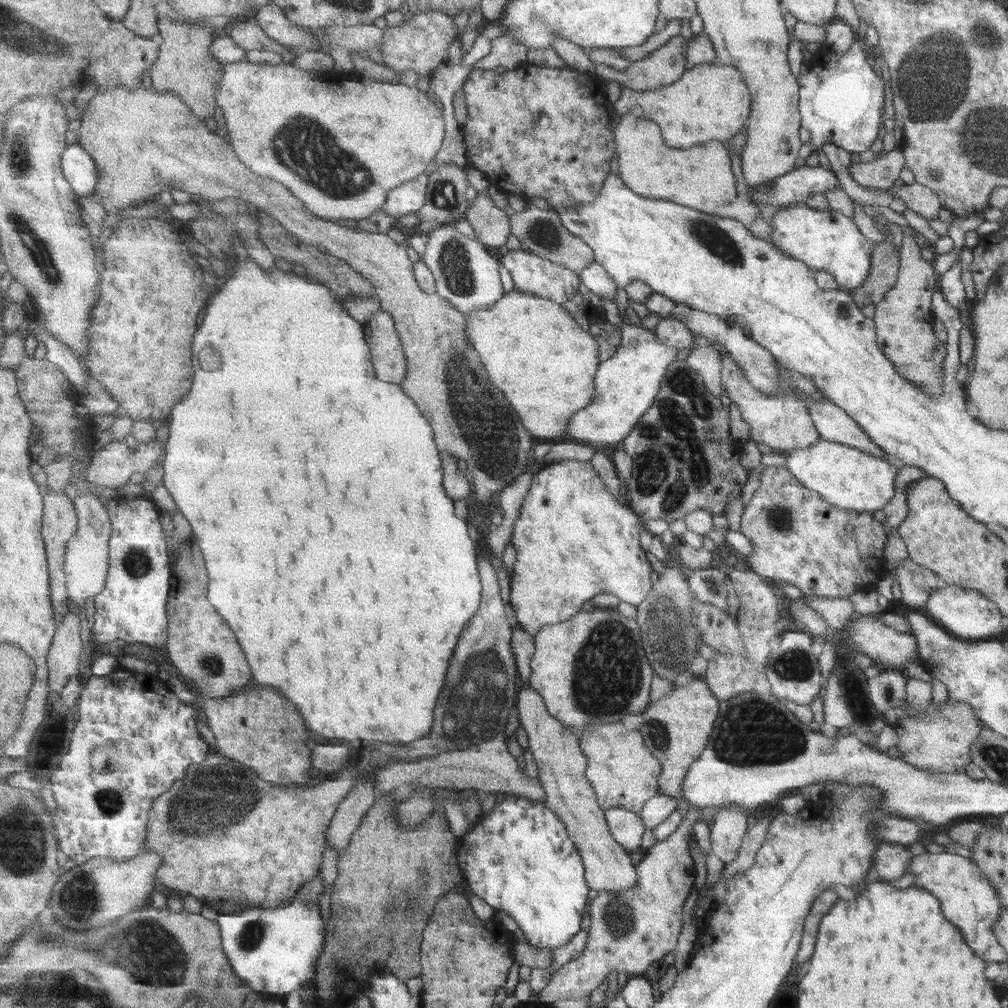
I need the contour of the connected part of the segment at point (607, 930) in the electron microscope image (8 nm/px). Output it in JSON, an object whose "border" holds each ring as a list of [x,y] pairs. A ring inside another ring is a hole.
{"border":[[[687,802],[682,803],[682,814],[685,816],[677,831],[673,832],[669,839],[656,842],[645,851],[644,858],[637,865],[637,876],[639,881],[627,891],[598,891],[597,896],[590,905],[590,930],[589,941],[583,953],[568,964],[565,964],[559,972],[552,976],[547,987],[540,993],[540,1001],[544,1004],[557,1002],[557,1000],[587,1000],[589,994],[596,988],[603,988],[607,977],[611,972],[625,972],[629,976],[644,976],[657,961],[661,961],[667,952],[675,951],[677,940],[681,934],[681,913],[685,898],[689,896],[695,887],[695,862],[689,848],[689,836],[693,835],[695,823],[704,818],[695,806],[689,806]]]}

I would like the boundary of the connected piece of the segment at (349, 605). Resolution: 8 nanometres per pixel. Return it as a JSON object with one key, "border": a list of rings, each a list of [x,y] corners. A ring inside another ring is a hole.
{"border":[[[248,256],[248,257],[247,257],[247,259],[246,259],[246,260],[245,260],[245,261],[243,261],[243,260],[239,260],[239,259],[236,259],[236,258],[234,258],[234,259],[233,259],[233,260],[231,260],[231,261],[230,261],[230,262],[235,262],[235,261],[236,261],[236,263],[235,263],[235,271],[233,271],[233,274],[232,274],[232,275],[231,275],[231,276],[230,276],[230,277],[226,277],[226,278],[224,278],[224,279],[223,279],[223,280],[227,280],[227,278],[229,278],[229,280],[227,280],[227,284],[223,284],[223,286],[221,286],[221,288],[219,288],[219,292],[217,292],[217,294],[215,294],[215,296],[213,296],[213,298],[211,298],[211,304],[209,304],[209,306],[207,306],[207,312],[205,312],[205,318],[203,318],[203,322],[201,322],[201,326],[199,326],[199,328],[197,328],[197,334],[195,334],[195,338],[193,338],[193,368],[195,368],[195,384],[193,384],[193,390],[191,390],[191,392],[189,392],[189,396],[187,396],[187,398],[185,398],[185,400],[183,400],[183,402],[181,402],[181,401],[180,401],[180,402],[179,402],[179,403],[177,403],[177,404],[176,404],[176,406],[175,406],[175,407],[173,407],[173,412],[172,412],[172,415],[171,415],[171,416],[170,416],[170,418],[169,418],[169,420],[168,420],[168,421],[167,421],[167,422],[166,422],[166,423],[167,423],[167,424],[168,424],[168,425],[169,425],[169,428],[170,428],[170,434],[169,434],[169,442],[167,442],[167,446],[166,446],[166,452],[165,452],[165,458],[164,458],[164,460],[163,460],[163,464],[164,464],[164,467],[165,467],[165,479],[164,479],[164,485],[163,485],[163,486],[164,486],[164,487],[165,487],[165,488],[166,488],[166,489],[167,489],[167,490],[168,490],[168,491],[169,491],[169,493],[170,493],[170,495],[171,495],[171,496],[172,496],[172,498],[173,498],[173,500],[174,500],[174,502],[175,502],[175,504],[176,504],[176,505],[177,505],[177,507],[178,507],[178,508],[179,508],[179,509],[180,509],[180,512],[181,512],[181,513],[182,513],[182,514],[183,514],[183,515],[184,515],[184,516],[185,516],[185,517],[186,517],[186,518],[187,518],[187,520],[188,520],[188,521],[189,521],[189,524],[191,524],[191,526],[192,526],[192,529],[193,529],[193,538],[197,538],[197,542],[195,542],[195,543],[196,543],[196,544],[199,544],[199,547],[200,547],[200,550],[201,550],[201,551],[202,551],[202,552],[203,552],[203,553],[205,553],[205,560],[207,560],[207,564],[209,564],[209,578],[211,578],[211,580],[213,580],[213,582],[209,582],[209,599],[211,599],[211,600],[212,600],[212,605],[213,605],[213,606],[215,606],[215,609],[216,609],[216,610],[217,610],[217,611],[218,611],[218,612],[219,612],[219,613],[220,613],[220,614],[221,614],[221,615],[222,615],[222,616],[225,616],[225,621],[227,621],[227,622],[228,622],[228,623],[229,623],[229,624],[233,624],[233,631],[235,631],[235,632],[237,632],[237,638],[239,638],[239,640],[241,640],[241,647],[243,647],[243,648],[245,648],[245,655],[247,655],[247,660],[248,660],[248,661],[249,661],[249,665],[251,665],[251,668],[252,668],[252,671],[253,671],[253,679],[252,679],[252,680],[257,680],[257,682],[259,682],[259,684],[269,684],[269,686],[275,686],[275,684],[277,684],[277,686],[279,686],[279,688],[281,688],[281,690],[283,690],[283,692],[285,692],[285,696],[289,696],[289,698],[291,698],[291,700],[293,700],[293,702],[295,702],[295,704],[297,704],[297,706],[299,706],[299,708],[301,708],[301,710],[303,710],[303,714],[305,714],[305,718],[307,718],[307,720],[309,720],[309,726],[311,726],[311,728],[313,728],[313,732],[315,732],[315,734],[321,734],[321,736],[327,736],[327,738],[341,738],[341,740],[342,740],[342,741],[341,741],[341,742],[345,742],[345,744],[349,744],[349,745],[351,745],[351,747],[353,747],[353,748],[354,748],[354,750],[353,750],[353,751],[352,751],[352,753],[353,753],[353,756],[354,756],[354,758],[356,758],[356,757],[358,757],[358,752],[360,752],[360,750],[364,750],[364,748],[365,748],[365,747],[369,747],[369,746],[372,746],[372,744],[373,744],[373,742],[375,742],[375,741],[383,741],[383,742],[386,742],[386,743],[387,743],[387,745],[388,745],[388,747],[389,747],[389,748],[390,748],[390,749],[391,749],[391,748],[392,748],[392,747],[393,747],[393,746],[395,746],[395,745],[396,745],[396,744],[401,744],[401,743],[410,743],[410,742],[413,742],[413,741],[415,741],[415,740],[417,740],[417,739],[421,739],[421,738],[425,738],[425,737],[429,737],[429,735],[431,735],[431,729],[433,729],[433,723],[435,723],[435,716],[433,716],[433,714],[435,714],[435,710],[433,710],[433,708],[435,708],[435,704],[437,704],[437,698],[439,698],[439,692],[441,692],[441,688],[443,688],[443,687],[444,687],[444,686],[443,686],[443,682],[445,682],[445,674],[447,674],[447,666],[449,666],[449,660],[451,660],[451,656],[453,656],[453,652],[455,652],[455,646],[457,646],[457,643],[458,643],[458,642],[459,642],[459,639],[460,639],[460,638],[461,638],[461,633],[463,633],[463,630],[465,630],[465,627],[466,627],[466,626],[467,626],[467,623],[469,623],[469,620],[472,620],[472,619],[473,619],[473,616],[475,616],[475,615],[476,615],[476,613],[477,613],[477,612],[478,612],[478,611],[479,611],[479,604],[481,604],[481,597],[482,597],[482,596],[483,596],[483,594],[482,594],[482,592],[483,592],[483,588],[484,588],[484,585],[483,585],[483,584],[482,584],[482,582],[481,582],[481,578],[479,578],[479,562],[477,562],[477,550],[475,550],[475,544],[473,544],[473,540],[471,540],[471,538],[469,538],[469,528],[467,528],[467,522],[465,522],[465,519],[462,519],[462,518],[457,518],[457,516],[455,516],[455,506],[453,506],[453,502],[454,502],[454,500],[453,500],[453,499],[452,499],[452,498],[451,498],[451,497],[449,497],[449,496],[448,496],[448,494],[445,494],[445,488],[444,488],[444,470],[443,470],[443,468],[442,468],[442,466],[441,466],[441,458],[442,458],[442,454],[441,454],[441,452],[440,452],[440,449],[439,449],[439,448],[438,448],[438,446],[437,446],[437,444],[436,444],[436,437],[435,437],[435,436],[434,436],[434,430],[433,430],[433,428],[432,428],[432,424],[431,424],[431,423],[430,423],[430,422],[429,422],[429,420],[427,420],[427,418],[425,418],[425,417],[424,417],[424,413],[422,413],[422,412],[421,412],[421,410],[420,410],[420,408],[419,408],[419,407],[418,407],[418,406],[417,406],[417,404],[416,404],[416,401],[414,401],[414,400],[413,400],[413,399],[412,399],[412,397],[410,397],[410,396],[409,396],[409,395],[408,395],[408,393],[406,393],[406,392],[405,392],[405,391],[404,391],[404,389],[403,389],[403,388],[402,388],[402,386],[401,386],[401,385],[399,385],[399,384],[393,384],[393,383],[390,383],[390,382],[389,382],[389,381],[384,381],[384,380],[381,380],[381,379],[380,379],[380,377],[378,377],[378,376],[377,376],[377,374],[376,374],[376,369],[375,369],[375,368],[374,368],[374,364],[373,364],[373,358],[372,358],[372,352],[371,352],[371,348],[370,348],[370,346],[369,346],[369,343],[368,343],[368,340],[367,340],[367,339],[366,339],[366,334],[365,334],[365,332],[364,332],[364,324],[361,324],[361,322],[360,322],[360,321],[358,321],[358,320],[357,320],[357,319],[355,319],[355,317],[353,317],[353,315],[351,315],[351,313],[349,313],[349,311],[347,311],[347,308],[345,308],[345,305],[343,305],[343,303],[341,303],[341,301],[339,301],[339,299],[337,299],[337,295],[335,295],[335,292],[334,292],[334,290],[333,290],[333,289],[331,289],[331,288],[329,288],[329,287],[327,287],[327,285],[323,285],[323,284],[319,284],[319,283],[317,283],[317,277],[315,277],[315,276],[313,276],[313,275],[308,275],[308,276],[304,276],[304,277],[302,277],[302,276],[297,276],[297,274],[295,274],[295,272],[291,272],[291,274],[289,274],[289,273],[287,273],[287,272],[283,272],[283,270],[279,270],[279,268],[277,268],[277,266],[275,266],[275,267],[273,267],[273,269],[271,269],[271,272],[267,272],[267,270],[265,270],[265,269],[263,269],[263,267],[262,267],[262,266],[261,266],[261,265],[259,265],[259,263],[257,263],[257,261],[255,261],[255,260],[253,260],[253,259],[252,259],[252,258],[251,258],[251,256]]]}

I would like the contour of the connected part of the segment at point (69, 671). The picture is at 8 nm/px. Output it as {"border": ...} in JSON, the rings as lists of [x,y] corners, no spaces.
{"border":[[[69,613],[65,620],[57,625],[56,635],[49,651],[49,688],[52,692],[60,692],[65,688],[72,676],[79,675],[79,667],[83,652],[83,640],[81,640],[81,628],[79,616]]]}

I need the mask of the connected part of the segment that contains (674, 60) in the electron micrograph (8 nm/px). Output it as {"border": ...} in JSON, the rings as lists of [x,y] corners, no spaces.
{"border":[[[683,36],[670,38],[664,46],[653,51],[642,60],[630,64],[628,71],[621,71],[605,64],[596,64],[596,74],[609,81],[617,81],[625,87],[639,91],[658,89],[678,82],[687,69],[688,40]]]}

